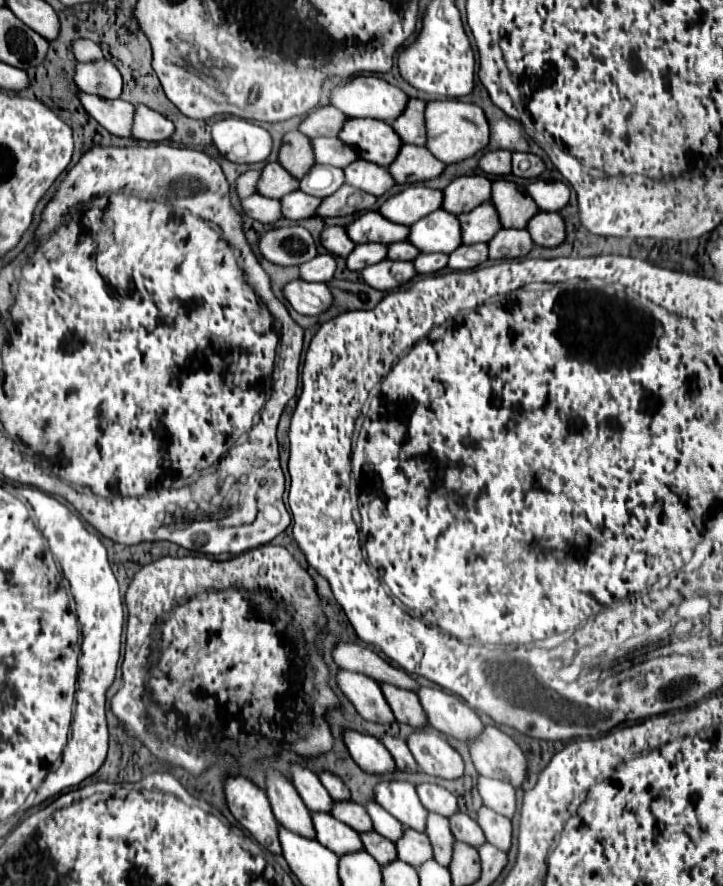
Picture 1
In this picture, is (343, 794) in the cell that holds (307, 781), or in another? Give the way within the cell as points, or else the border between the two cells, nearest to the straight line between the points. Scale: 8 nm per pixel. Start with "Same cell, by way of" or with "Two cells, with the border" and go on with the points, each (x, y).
Two cells, with the border (318, 775), (321, 784), (323, 784), (323, 786), (327, 789), (327, 792), (329, 792), (334, 802)

